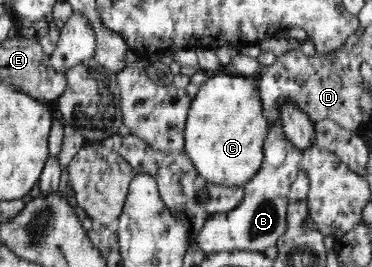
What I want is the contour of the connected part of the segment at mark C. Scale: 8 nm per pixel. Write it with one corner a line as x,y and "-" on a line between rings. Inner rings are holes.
211,73
192,98
184,128
184,151
203,179
244,189
261,169
268,130
256,77

